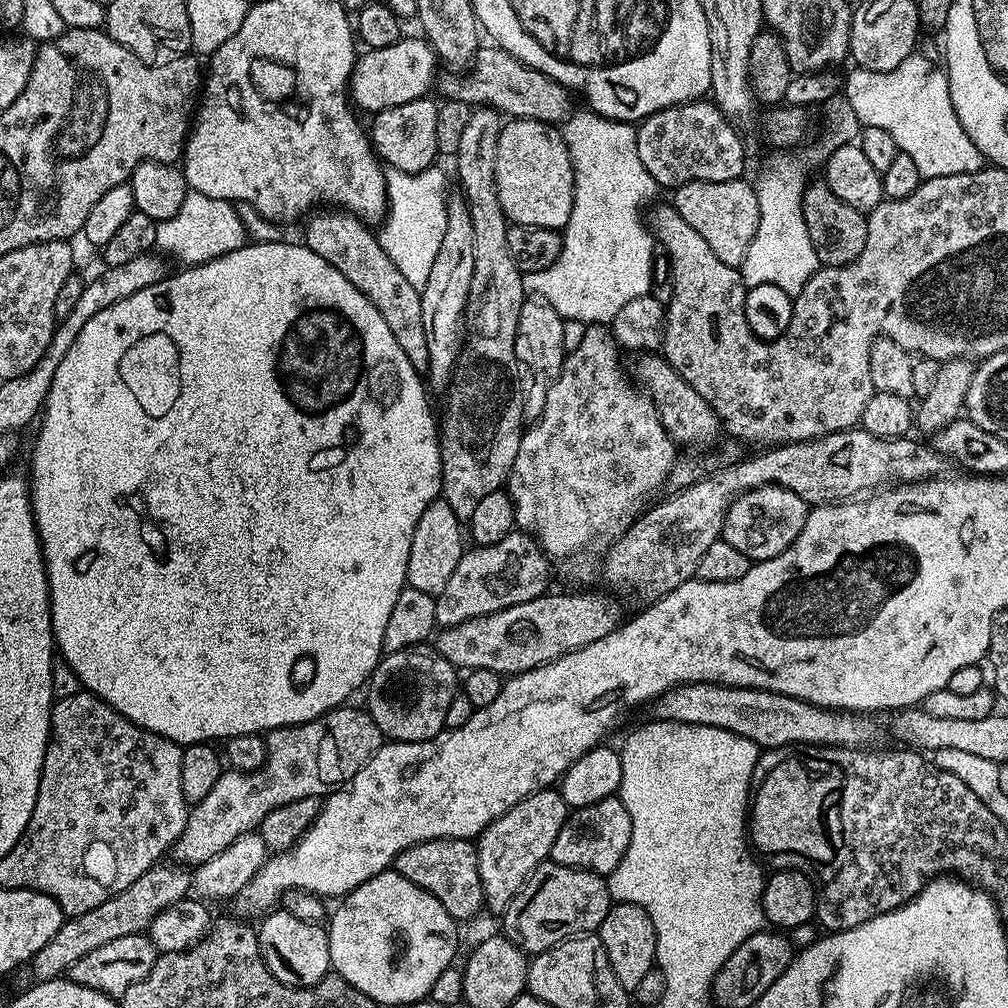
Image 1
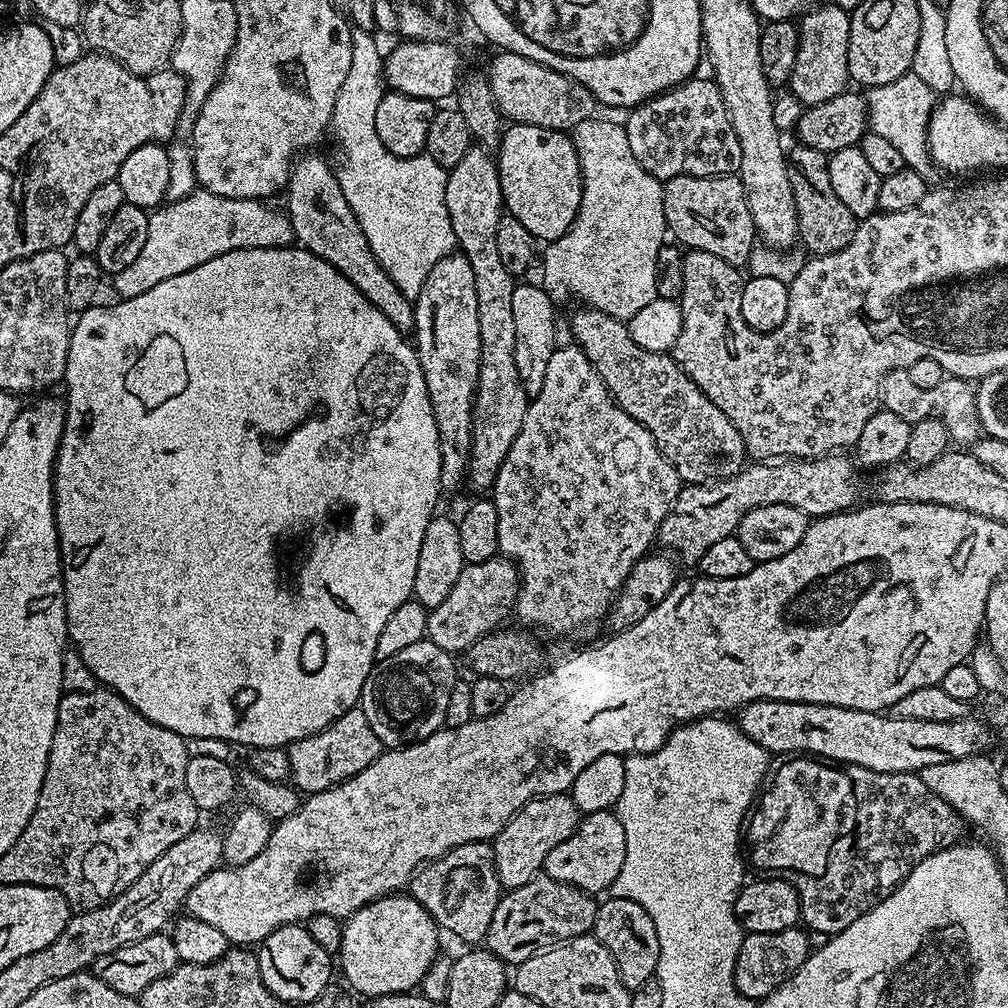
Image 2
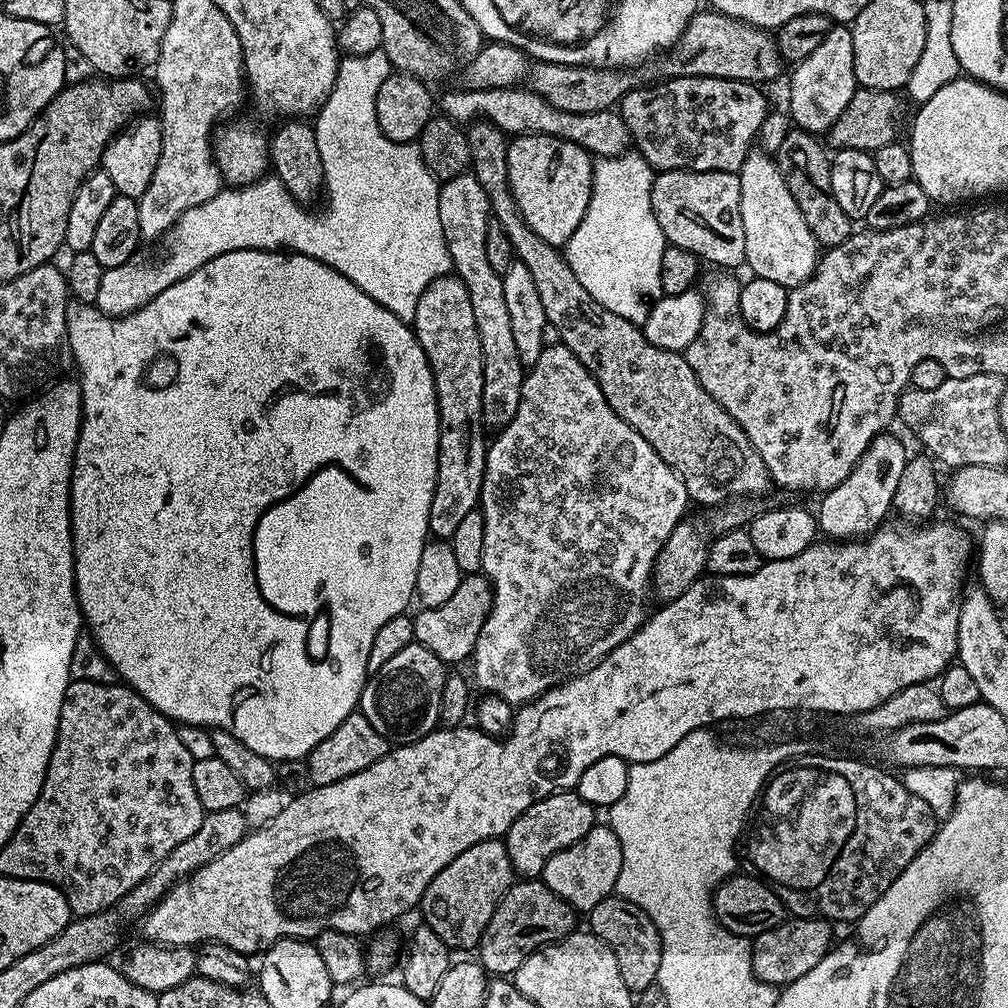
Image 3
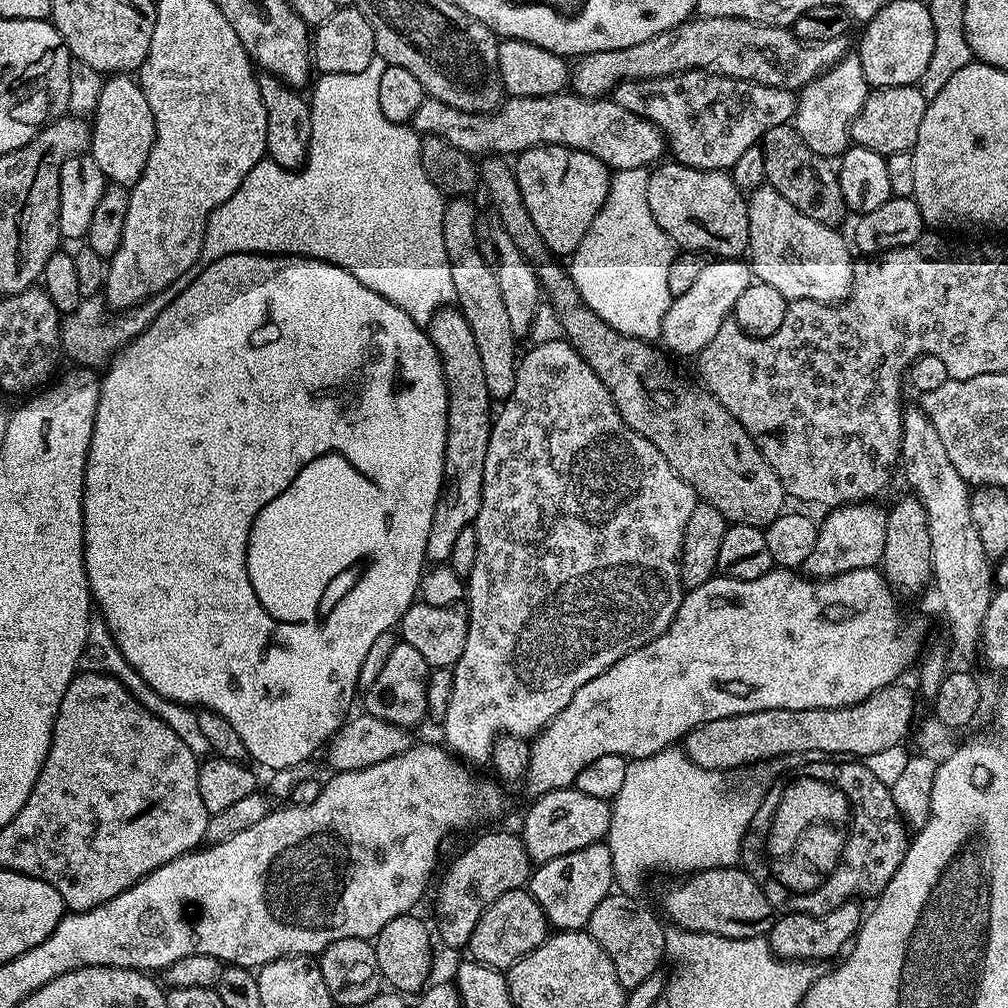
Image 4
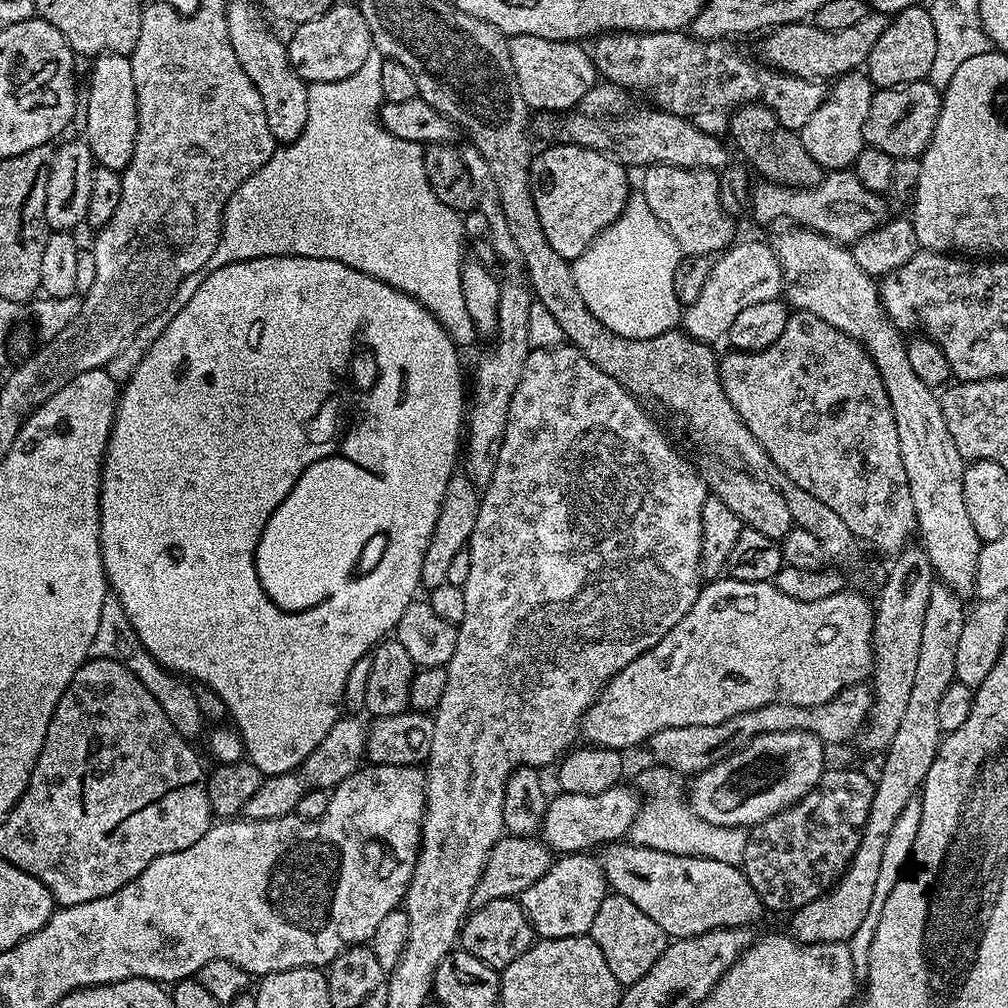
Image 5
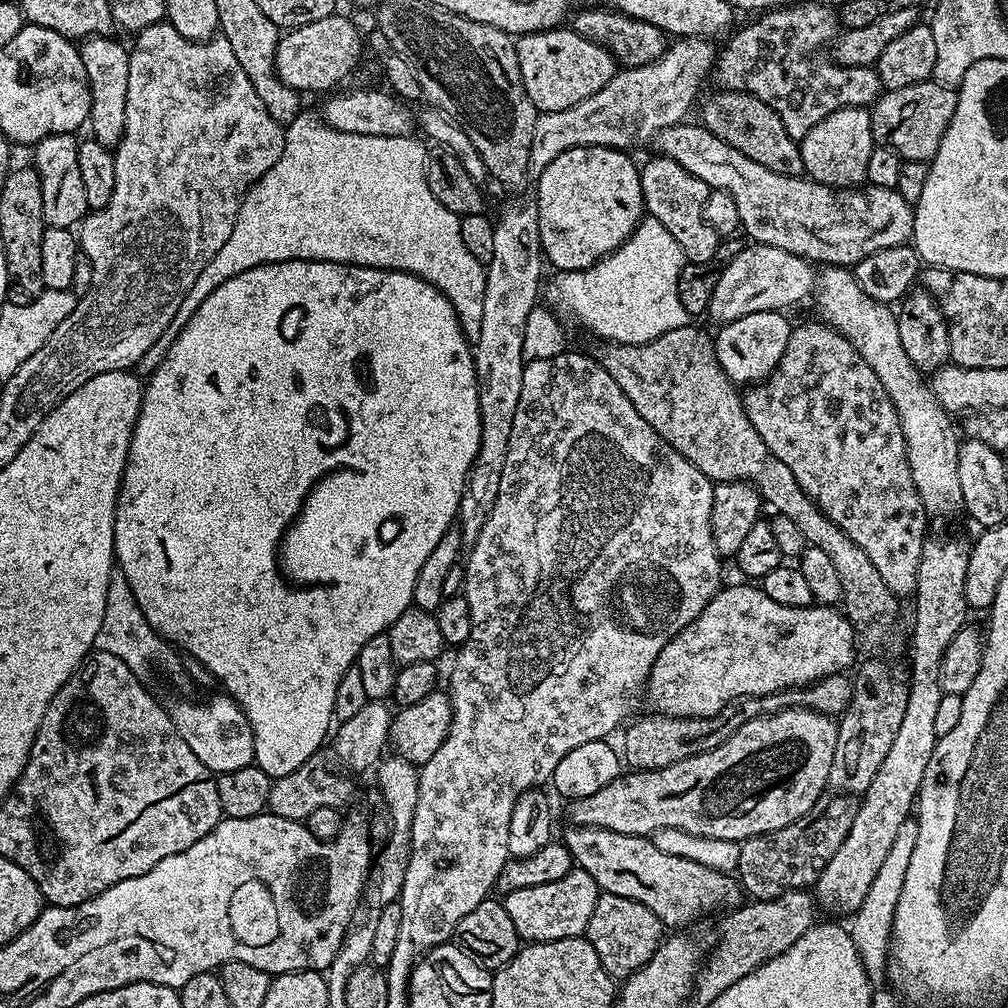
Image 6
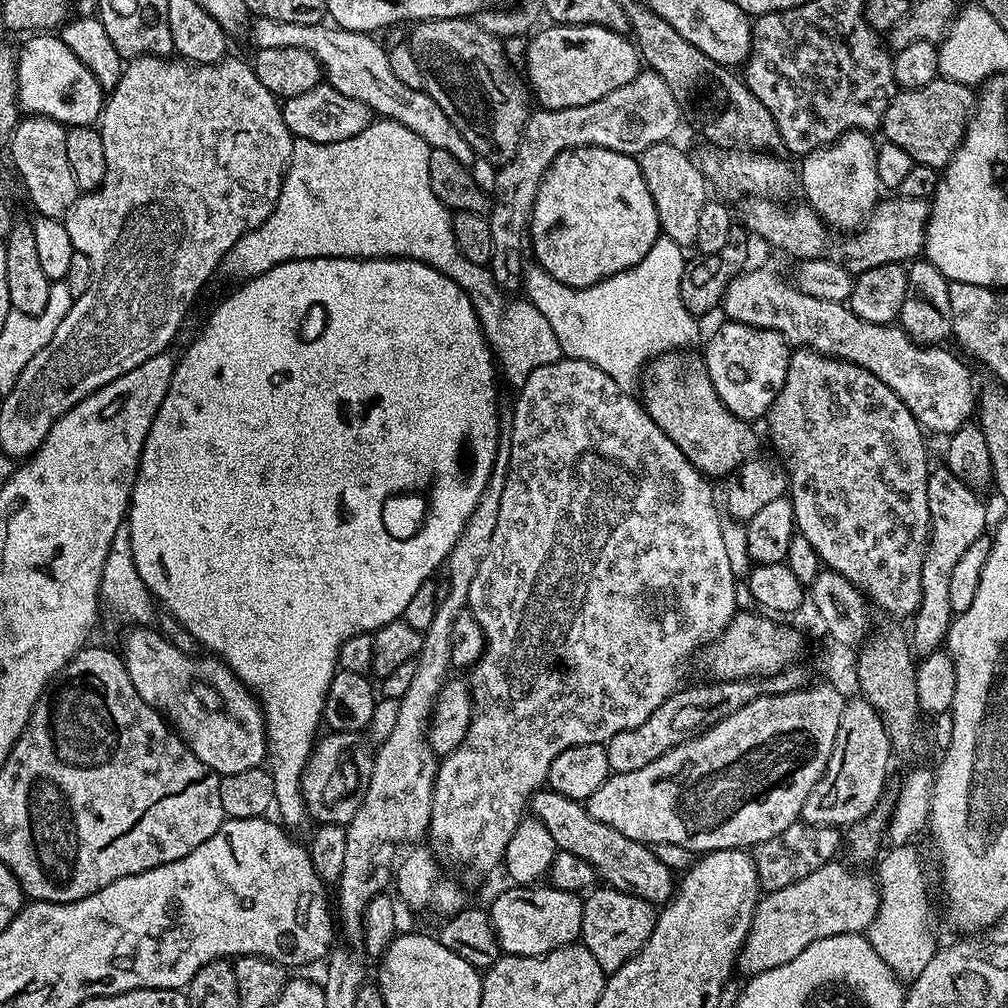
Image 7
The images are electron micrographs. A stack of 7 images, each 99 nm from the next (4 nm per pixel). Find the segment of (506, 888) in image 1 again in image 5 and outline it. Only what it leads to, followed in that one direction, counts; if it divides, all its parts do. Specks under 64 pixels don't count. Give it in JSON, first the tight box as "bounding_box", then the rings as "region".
{"bounding_box":[539,786,642,853],"region":[[[617,786],[602,790],[602,794],[570,794],[560,792],[548,802],[548,809],[540,823],[539,839],[543,840],[553,853],[587,853],[613,842],[620,842],[631,831],[632,823],[642,803],[635,791]]]}

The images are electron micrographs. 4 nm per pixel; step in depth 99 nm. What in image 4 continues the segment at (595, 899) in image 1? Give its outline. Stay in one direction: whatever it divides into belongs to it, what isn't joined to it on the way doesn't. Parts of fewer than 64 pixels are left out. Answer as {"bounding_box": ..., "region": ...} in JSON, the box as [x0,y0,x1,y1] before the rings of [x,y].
{"bounding_box":[466,888,550,970],"region":[[[511,888],[484,911],[482,918],[478,918],[478,926],[474,926],[474,934],[470,934],[466,948],[472,951],[469,953],[476,963],[507,970],[534,951],[549,935],[550,925],[544,908],[538,906],[531,892],[524,888]]]}

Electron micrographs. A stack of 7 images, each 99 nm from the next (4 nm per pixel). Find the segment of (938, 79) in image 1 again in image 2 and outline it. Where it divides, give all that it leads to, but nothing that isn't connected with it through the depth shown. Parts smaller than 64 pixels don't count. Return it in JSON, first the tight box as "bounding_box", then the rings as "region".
{"bounding_box":[866,74,938,181],"region":[[[909,74],[886,86],[867,89],[866,99],[869,129],[889,140],[902,153],[907,167],[922,174],[924,180],[935,181],[938,168],[928,150],[928,123],[932,117],[932,110],[938,103],[937,93],[932,92],[930,86],[926,86],[926,82],[922,82],[918,74]]]}

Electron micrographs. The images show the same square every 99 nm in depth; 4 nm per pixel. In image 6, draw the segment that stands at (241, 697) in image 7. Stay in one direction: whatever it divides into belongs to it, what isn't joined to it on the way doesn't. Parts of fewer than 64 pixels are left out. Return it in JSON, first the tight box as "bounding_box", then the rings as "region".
{"bounding_box":[171,694,254,774],"region":[[[227,694],[212,696],[209,700],[200,700],[197,704],[171,705],[172,721],[186,741],[186,746],[194,750],[194,755],[202,766],[209,768],[213,774],[242,770],[254,761],[254,734],[246,714],[233,697]]]}

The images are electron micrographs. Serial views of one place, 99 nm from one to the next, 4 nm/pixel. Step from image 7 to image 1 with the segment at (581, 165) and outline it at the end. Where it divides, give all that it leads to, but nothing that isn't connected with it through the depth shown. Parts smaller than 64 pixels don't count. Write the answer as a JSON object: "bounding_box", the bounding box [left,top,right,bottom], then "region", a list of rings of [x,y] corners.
{"bounding_box":[494,119,574,229],"region":[[[509,119],[500,129],[494,178],[498,202],[512,224],[564,229],[574,202],[574,170],[557,125]]]}

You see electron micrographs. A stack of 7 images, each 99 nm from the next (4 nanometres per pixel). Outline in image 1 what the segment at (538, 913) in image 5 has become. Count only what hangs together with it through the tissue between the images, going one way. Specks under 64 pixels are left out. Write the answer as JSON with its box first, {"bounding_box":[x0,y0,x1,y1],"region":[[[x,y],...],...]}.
{"bounding_box":[551,795,631,877],"region":[[[619,795],[602,798],[602,802],[594,802],[594,806],[582,806],[569,811],[568,821],[562,830],[558,830],[558,838],[554,838],[551,863],[585,868],[607,877],[616,869],[618,862],[622,862],[626,846],[630,846],[631,829],[630,814],[626,814],[626,806],[622,806]]]}

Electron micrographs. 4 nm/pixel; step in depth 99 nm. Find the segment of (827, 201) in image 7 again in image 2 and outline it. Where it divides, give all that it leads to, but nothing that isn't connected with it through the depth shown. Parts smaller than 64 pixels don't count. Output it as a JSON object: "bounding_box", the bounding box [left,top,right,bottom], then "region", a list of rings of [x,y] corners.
{"bounding_box":[790,2,850,105],"region":[[[828,2],[821,8],[813,6],[807,9],[799,17],[798,27],[800,29],[798,62],[794,62],[790,92],[801,105],[821,104],[845,91],[850,84],[848,75],[850,15],[834,2]]]}

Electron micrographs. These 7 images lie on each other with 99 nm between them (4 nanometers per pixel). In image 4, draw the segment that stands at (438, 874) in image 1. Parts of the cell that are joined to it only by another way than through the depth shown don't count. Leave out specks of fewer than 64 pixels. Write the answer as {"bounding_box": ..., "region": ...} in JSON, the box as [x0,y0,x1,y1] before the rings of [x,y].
{"bounding_box":[436,832,534,949],"region":[[[488,832],[480,836],[448,869],[440,880],[440,889],[436,892],[436,928],[438,940],[448,948],[463,949],[470,942],[470,934],[474,934],[474,926],[478,926],[478,918],[482,918],[484,911],[489,908],[502,894],[511,888],[524,888],[527,885],[534,865],[526,854],[526,846],[520,841],[519,835],[512,832]]]}

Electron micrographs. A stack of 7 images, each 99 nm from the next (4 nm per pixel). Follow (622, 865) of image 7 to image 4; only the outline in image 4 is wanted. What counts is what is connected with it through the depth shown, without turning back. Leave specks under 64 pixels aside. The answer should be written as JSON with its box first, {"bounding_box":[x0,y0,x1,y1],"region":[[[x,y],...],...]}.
{"bounding_box":[664,867,774,940],"region":[[[743,867],[711,868],[689,875],[685,880],[688,880],[685,884],[670,889],[664,896],[664,912],[673,916],[679,927],[735,940],[767,937],[774,923],[774,909],[758,882]]]}

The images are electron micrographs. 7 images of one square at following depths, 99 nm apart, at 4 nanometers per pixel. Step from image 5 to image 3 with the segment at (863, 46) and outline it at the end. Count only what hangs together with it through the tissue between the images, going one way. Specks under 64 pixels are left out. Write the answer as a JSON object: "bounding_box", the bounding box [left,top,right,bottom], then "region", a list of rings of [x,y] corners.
{"bounding_box":[526,10,786,114],"region":[[[711,10],[697,11],[690,18],[686,30],[671,48],[626,69],[605,68],[591,64],[531,65],[526,77],[527,87],[537,92],[550,106],[570,114],[594,114],[615,109],[620,99],[636,88],[683,76],[713,76],[727,80],[776,80],[786,61],[776,45],[776,37],[769,29],[754,28],[744,20],[735,20]]]}

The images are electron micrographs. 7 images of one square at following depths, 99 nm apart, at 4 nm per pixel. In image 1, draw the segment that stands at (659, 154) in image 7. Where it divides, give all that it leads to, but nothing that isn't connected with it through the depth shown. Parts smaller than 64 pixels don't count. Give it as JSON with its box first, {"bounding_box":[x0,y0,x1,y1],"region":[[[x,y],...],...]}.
{"bounding_box":[670,179,758,268],"region":[[[747,179],[730,182],[686,182],[671,193],[670,203],[683,221],[698,230],[702,238],[706,238],[710,250],[726,262],[726,266],[739,268],[746,258],[746,250],[750,250],[750,242],[754,242],[754,234],[758,230],[758,198],[755,187],[747,184]]]}

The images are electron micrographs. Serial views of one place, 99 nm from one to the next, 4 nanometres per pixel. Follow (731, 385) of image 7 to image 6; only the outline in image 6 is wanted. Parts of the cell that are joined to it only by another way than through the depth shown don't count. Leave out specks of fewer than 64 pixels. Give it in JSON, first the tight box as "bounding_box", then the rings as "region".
{"bounding_box":[715,311,793,386],"region":[[[783,311],[755,312],[746,314],[746,318],[738,318],[734,322],[723,325],[715,333],[716,353],[722,370],[737,386],[751,386],[767,380],[769,374],[776,369],[786,346],[790,342],[793,325]]]}

